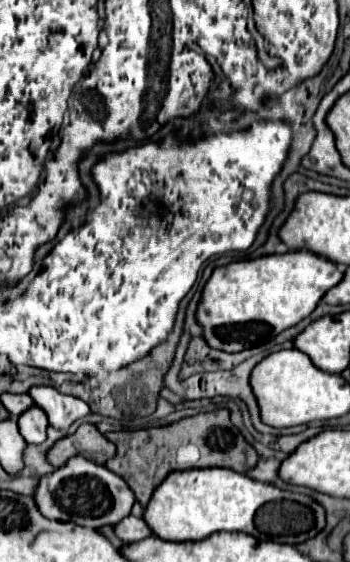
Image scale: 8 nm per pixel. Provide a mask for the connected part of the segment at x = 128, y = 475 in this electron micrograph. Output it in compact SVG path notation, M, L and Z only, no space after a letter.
M215 409L209 413L199 413L193 417L185 417L181 421L175 421L165 427L153 427L153 429L139 429L139 431L119 431L119 433L105 433L105 437L115 443L117 455L105 463L105 467L125 479L129 483L131 491L135 493L137 501L145 507L151 499L153 489L177 467L175 453L181 445L193 443L199 447L199 461L195 467L225 467L233 469L237 473L245 473L247 469L255 467L257 453L255 449L241 437L237 427L229 421L227 409Z

